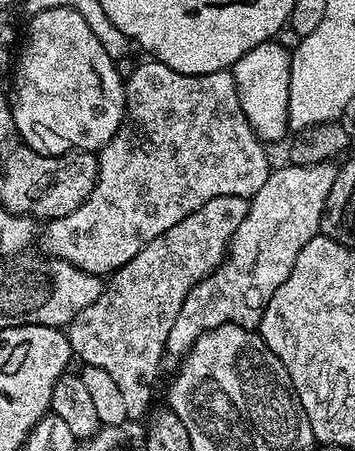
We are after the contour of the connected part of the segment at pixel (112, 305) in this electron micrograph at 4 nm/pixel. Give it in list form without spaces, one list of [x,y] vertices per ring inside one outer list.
[[[243,196],[214,198],[206,202],[204,208],[182,218],[178,226],[170,226],[166,234],[158,234],[158,238],[154,238],[154,242],[134,254],[134,258],[130,258],[126,266],[111,273],[110,279],[101,287],[98,298],[66,325],[66,335],[73,357],[77,361],[85,360],[83,363],[87,367],[106,370],[106,374],[114,378],[118,391],[126,402],[129,421],[143,421],[147,417],[153,403],[152,395],[156,392],[156,379],[160,376],[156,367],[159,366],[160,359],[165,359],[170,326],[174,326],[174,318],[178,318],[178,310],[182,310],[182,302],[190,294],[192,287],[205,280],[223,264],[228,244],[248,212],[248,200]]]

